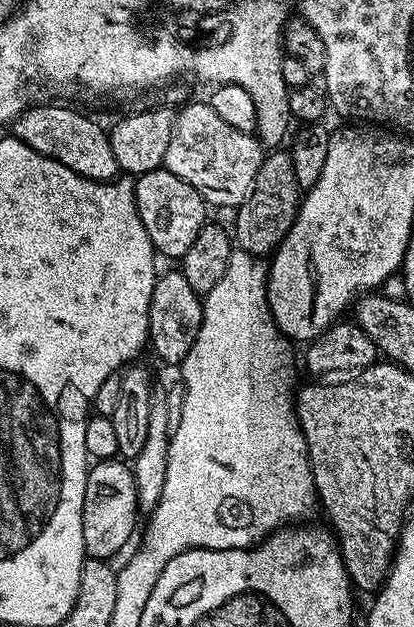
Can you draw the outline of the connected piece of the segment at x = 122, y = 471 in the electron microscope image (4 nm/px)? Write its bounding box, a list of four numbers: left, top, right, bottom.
[82,458,138,561]

